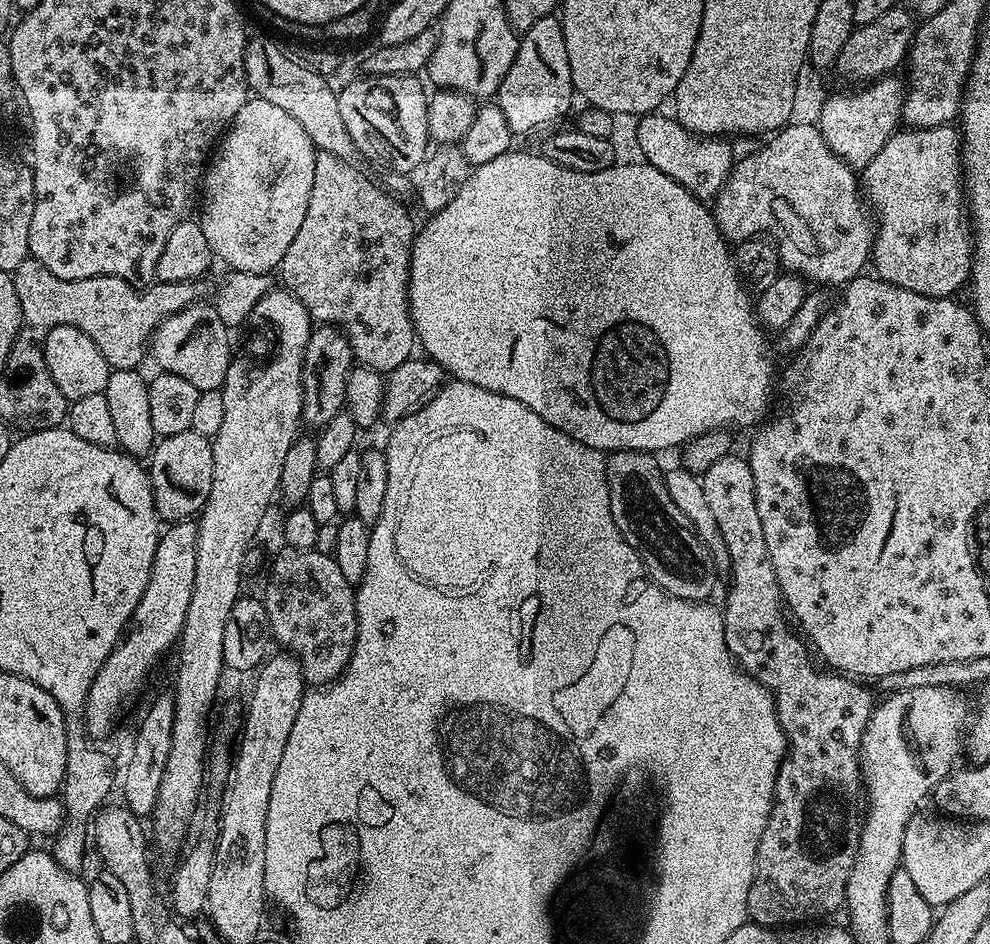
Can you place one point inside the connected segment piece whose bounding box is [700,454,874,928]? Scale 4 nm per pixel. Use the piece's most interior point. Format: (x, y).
(809, 845)

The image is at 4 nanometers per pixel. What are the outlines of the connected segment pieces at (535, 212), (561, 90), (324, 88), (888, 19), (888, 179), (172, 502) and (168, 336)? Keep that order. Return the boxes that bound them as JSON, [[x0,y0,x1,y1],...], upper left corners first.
[[408,151,773,454],[494,15,574,134],[244,36,361,164],[834,6,918,86],[858,124,974,298],[148,430,214,523],[150,302,234,392]]

